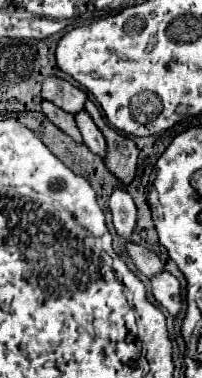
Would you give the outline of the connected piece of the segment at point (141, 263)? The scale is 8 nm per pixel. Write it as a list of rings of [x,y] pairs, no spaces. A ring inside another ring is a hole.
[[[129,243],[129,245],[127,245],[127,255],[133,259],[135,267],[137,267],[143,275],[147,275],[149,279],[155,277],[157,273],[163,273],[163,271],[165,271],[161,259],[159,259],[153,251],[149,251],[149,249],[141,247],[141,245]]]

